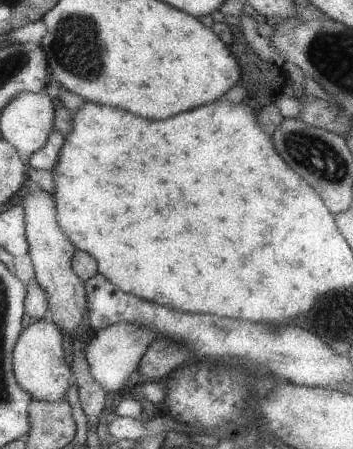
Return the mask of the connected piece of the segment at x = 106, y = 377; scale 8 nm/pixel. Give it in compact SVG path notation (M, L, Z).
M114 323L95 332L84 347L84 357L87 361L88 371L95 383L110 393L120 392L126 385L126 378L137 369L140 357L144 355L148 345L154 341L157 334L136 323Z

